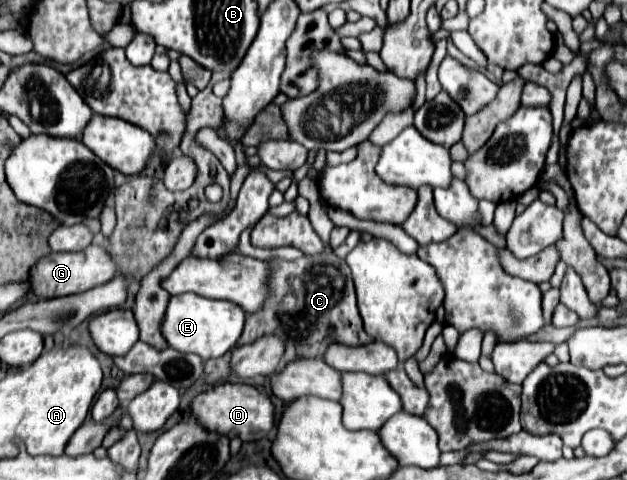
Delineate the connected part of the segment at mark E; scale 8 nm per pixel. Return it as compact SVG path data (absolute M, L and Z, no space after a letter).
M184 293L184 295L174 295L170 299L162 323L162 333L170 347L182 353L196 353L204 359L212 359L212 357L222 357L238 343L244 331L244 321L246 321L246 311L232 301L214 301L192 293Z

